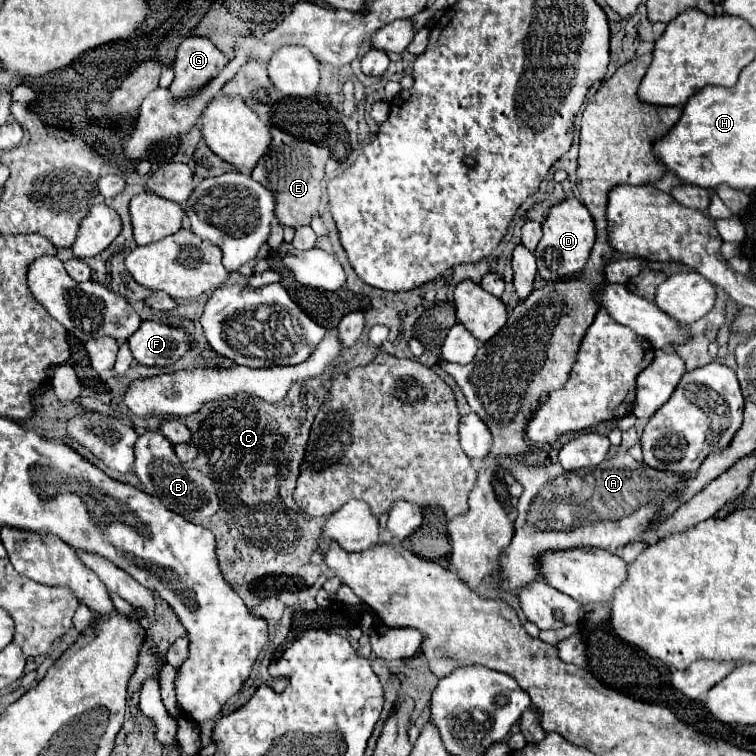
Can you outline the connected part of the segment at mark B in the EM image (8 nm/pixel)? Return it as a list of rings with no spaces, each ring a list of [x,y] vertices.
[[[146,432],[138,438],[134,474],[140,478],[142,490],[146,494],[156,496],[168,510],[184,516],[186,520],[206,520],[220,508],[216,482],[212,478],[206,478],[206,474],[192,468],[190,464],[182,464],[172,444],[160,432]]]

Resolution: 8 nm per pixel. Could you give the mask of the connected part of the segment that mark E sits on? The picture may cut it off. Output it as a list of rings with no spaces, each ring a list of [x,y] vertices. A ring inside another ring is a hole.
[[[272,128],[272,146],[258,160],[252,178],[266,186],[276,196],[276,218],[282,226],[300,228],[310,224],[314,216],[318,216],[320,196],[322,196],[322,180],[324,180],[324,164],[330,158],[330,150],[326,146],[318,146],[306,140],[298,140],[288,132]]]

